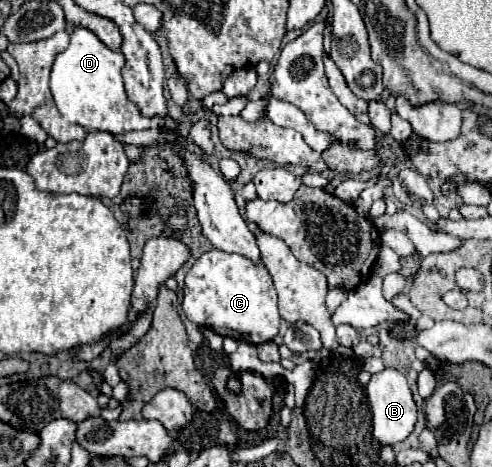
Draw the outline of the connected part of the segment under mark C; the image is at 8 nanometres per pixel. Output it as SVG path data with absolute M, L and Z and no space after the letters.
M223 250L205 252L187 272L183 294L183 312L197 326L249 344L263 344L279 334L277 292L269 270L259 260L253 262L241 254Z

